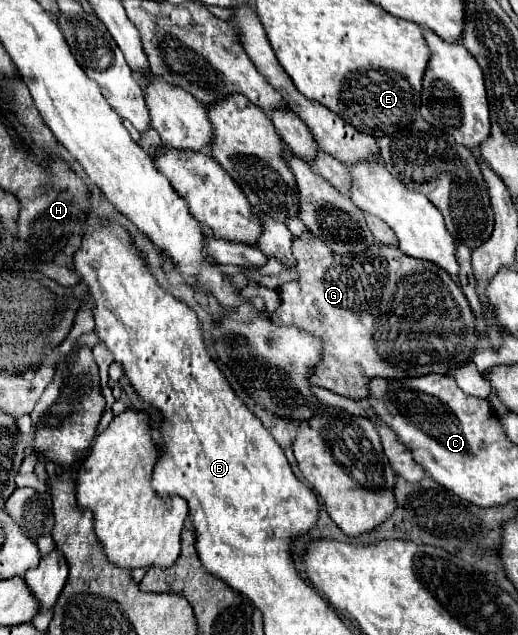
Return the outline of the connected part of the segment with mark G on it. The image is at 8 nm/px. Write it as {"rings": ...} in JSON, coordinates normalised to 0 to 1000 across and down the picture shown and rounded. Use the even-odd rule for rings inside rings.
{"rings":[[[587,373],[587,376],[568,376],[564,383],[564,398],[571,402],[571,427],[579,430],[579,443],[571,446],[552,446],[544,452],[537,452],[537,465],[541,465],[541,487],[525,496],[529,509],[548,509],[548,512],[571,512],[571,515],[587,515],[598,524],[610,524],[622,540],[625,540],[625,572],[618,572],[618,578],[610,581],[610,594],[602,594],[602,603],[625,613],[637,613],[660,625],[672,628],[707,628],[714,622],[714,600],[726,594],[741,594],[741,597],[784,597],[784,594],[815,594],[815,591],[830,591],[830,587],[849,587],[849,591],[873,591],[876,581],[892,578],[896,572],[903,572],[915,562],[919,553],[919,499],[911,493],[907,477],[900,474],[892,455],[884,446],[876,446],[876,439],[861,430],[849,427],[849,420],[842,420],[834,411],[819,411],[819,408],[799,408],[780,402],[768,389],[749,389],[737,383],[726,383],[726,389],[710,389],[710,395],[687,398],[687,402],[653,402],[645,395],[637,395],[629,389],[625,380],[602,373]]]}

